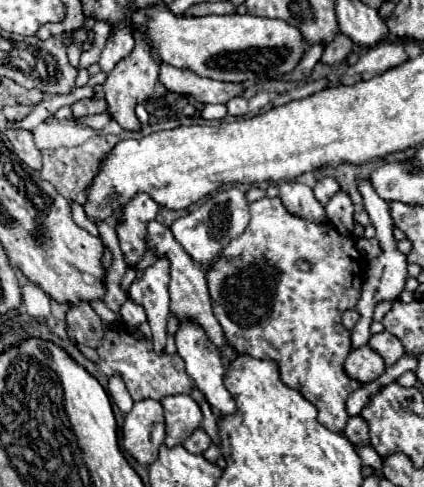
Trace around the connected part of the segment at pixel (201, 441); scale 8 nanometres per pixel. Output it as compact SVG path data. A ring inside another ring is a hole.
M195 429L193 435L183 443L183 447L185 447L189 453L203 453L209 445L211 445L211 439L207 437L207 433L205 433L203 429Z

